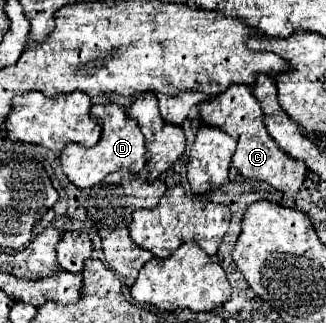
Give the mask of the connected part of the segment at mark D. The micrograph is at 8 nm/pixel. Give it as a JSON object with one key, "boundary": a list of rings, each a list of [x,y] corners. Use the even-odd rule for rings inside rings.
{"boundary":[[[106,103],[106,105],[92,105],[90,109],[90,117],[102,125],[102,137],[98,141],[96,147],[82,147],[82,145],[66,145],[66,149],[60,155],[60,163],[64,173],[68,175],[68,179],[80,187],[94,187],[96,183],[100,183],[106,175],[127,169],[132,172],[139,172],[146,165],[146,149],[144,149],[144,135],[138,129],[138,123],[132,121],[126,111],[114,103]]]}

